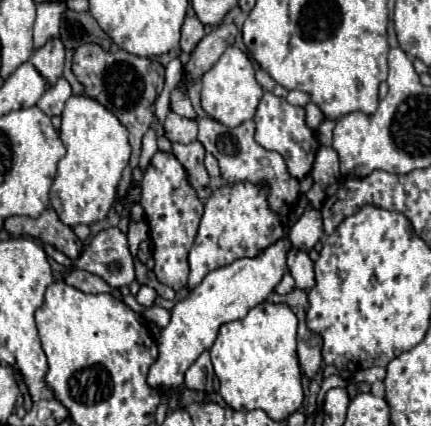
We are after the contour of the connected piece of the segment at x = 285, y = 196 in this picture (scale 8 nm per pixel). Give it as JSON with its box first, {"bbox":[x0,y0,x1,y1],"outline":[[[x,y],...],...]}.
{"bbox":[197,118,299,216],"outline":[[[201,118],[199,120],[199,136],[197,140],[203,144],[203,148],[207,152],[211,152],[217,162],[219,162],[219,170],[221,170],[221,178],[225,180],[227,186],[233,186],[237,182],[251,182],[251,184],[259,184],[267,190],[267,204],[273,212],[281,214],[281,216],[287,216],[297,198],[299,198],[299,180],[293,178],[289,172],[287,172],[287,166],[285,166],[285,160],[281,154],[277,152],[271,152],[271,150],[265,150],[261,148],[257,142],[255,142],[255,122],[249,120],[249,122],[243,122],[241,126],[237,128],[227,128],[219,122],[215,122],[213,118]]]}

